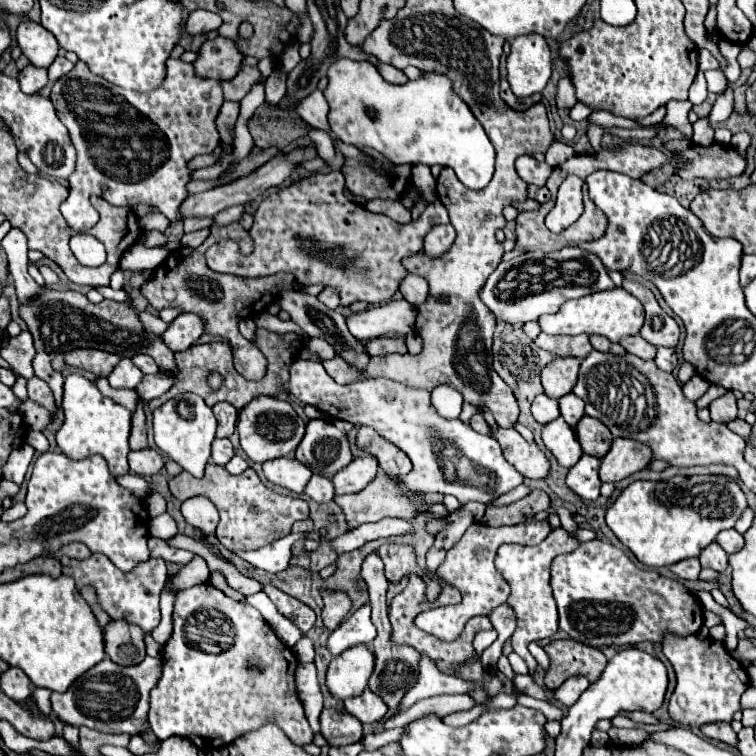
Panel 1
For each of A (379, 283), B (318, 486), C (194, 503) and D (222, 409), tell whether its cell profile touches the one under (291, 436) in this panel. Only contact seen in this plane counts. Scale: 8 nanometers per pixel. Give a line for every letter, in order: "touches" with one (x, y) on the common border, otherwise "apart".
A: apart
B: apart
C: apart
D: touches (236, 420)

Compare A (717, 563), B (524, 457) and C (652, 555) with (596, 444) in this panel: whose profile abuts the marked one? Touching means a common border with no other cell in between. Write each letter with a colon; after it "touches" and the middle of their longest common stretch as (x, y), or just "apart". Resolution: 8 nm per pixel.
A: apart
B: apart
C: apart

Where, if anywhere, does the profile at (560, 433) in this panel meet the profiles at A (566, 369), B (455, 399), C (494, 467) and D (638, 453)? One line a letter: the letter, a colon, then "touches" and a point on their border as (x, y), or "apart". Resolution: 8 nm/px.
A: apart
B: apart
C: apart
D: apart

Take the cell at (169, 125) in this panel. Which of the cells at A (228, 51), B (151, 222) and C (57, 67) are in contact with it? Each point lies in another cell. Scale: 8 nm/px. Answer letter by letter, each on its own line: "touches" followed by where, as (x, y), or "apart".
A: touches (202, 76)
B: touches (165, 216)
C: touches (63, 75)

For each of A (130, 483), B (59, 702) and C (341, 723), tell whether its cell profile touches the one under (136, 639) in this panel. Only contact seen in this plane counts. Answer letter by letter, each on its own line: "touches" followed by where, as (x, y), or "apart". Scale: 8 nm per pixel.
A: apart
B: touches (124, 665)
C: apart

